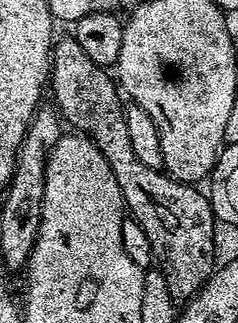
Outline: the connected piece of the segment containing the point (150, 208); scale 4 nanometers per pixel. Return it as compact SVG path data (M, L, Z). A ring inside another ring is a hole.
M68 35L55 42L52 46L52 64L50 66L50 97L54 102L61 118L73 125L73 130L87 135L96 142L96 145L102 151L106 163L110 163L110 171L114 179L118 179L120 193L124 196L124 204L131 220L144 232L147 244L152 245L156 252L159 268L165 277L168 278L169 290L176 299L191 299L199 293L204 284L212 278L216 272L217 251L215 249L216 228L218 218L216 212L212 209L212 202L207 192L199 193L195 184L186 181L177 181L175 177L168 176L167 172L146 167L138 155L134 155L134 147L130 145L130 131L126 121L126 105L120 102L122 98L121 90L105 66L94 63L82 51L82 47L76 42L75 36Z

